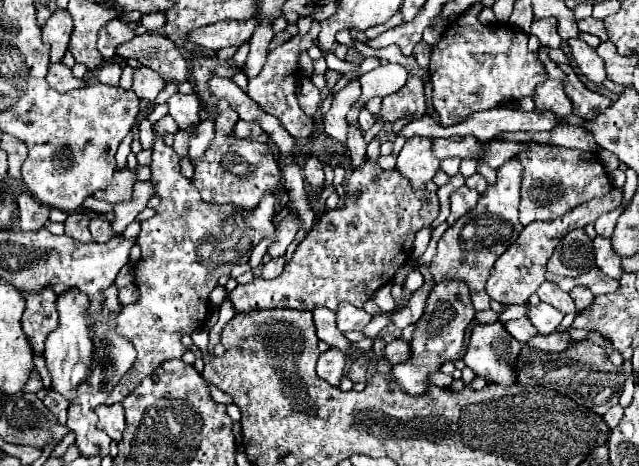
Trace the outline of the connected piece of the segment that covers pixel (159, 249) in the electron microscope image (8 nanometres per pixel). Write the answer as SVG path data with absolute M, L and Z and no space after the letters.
M162 140L154 142L152 148L152 186L154 196L160 198L160 206L156 214L142 222L142 230L138 236L138 246L142 248L142 258L134 268L136 274L136 286L140 290L140 298L134 304L128 304L122 308L122 316L118 316L118 332L122 336L130 338L136 346L138 358L130 372L122 376L118 382L118 388L108 396L106 402L122 402L146 376L150 376L162 362L170 358L182 358L186 348L182 346L180 338L184 334L192 334L196 328L204 326L208 318L208 294L216 288L218 278L230 274L232 266L248 262L254 246L274 232L274 204L276 198L272 194L266 194L260 204L254 210L242 210L232 204L214 204L214 202L202 202L198 190L194 188L192 180L186 180L180 174L180 158L172 148L168 148Z

